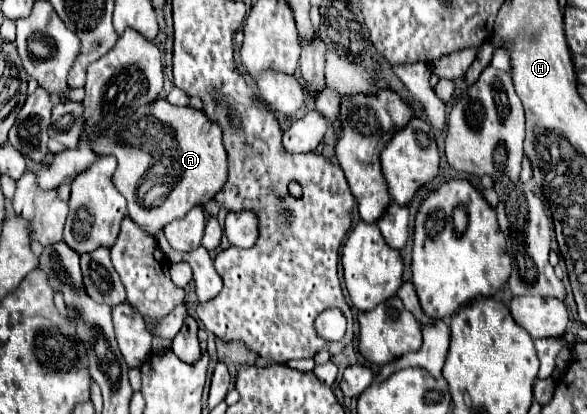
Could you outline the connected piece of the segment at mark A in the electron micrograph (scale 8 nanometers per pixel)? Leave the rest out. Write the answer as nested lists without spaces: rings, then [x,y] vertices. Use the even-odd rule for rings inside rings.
[[[156,99],[148,107],[140,107],[124,127],[118,127],[116,139],[100,139],[96,143],[98,155],[114,155],[118,159],[114,185],[128,201],[128,217],[156,235],[166,223],[182,219],[194,205],[204,205],[226,181],[226,151],[222,145],[222,131],[202,111],[192,107],[174,107],[166,99]]]

